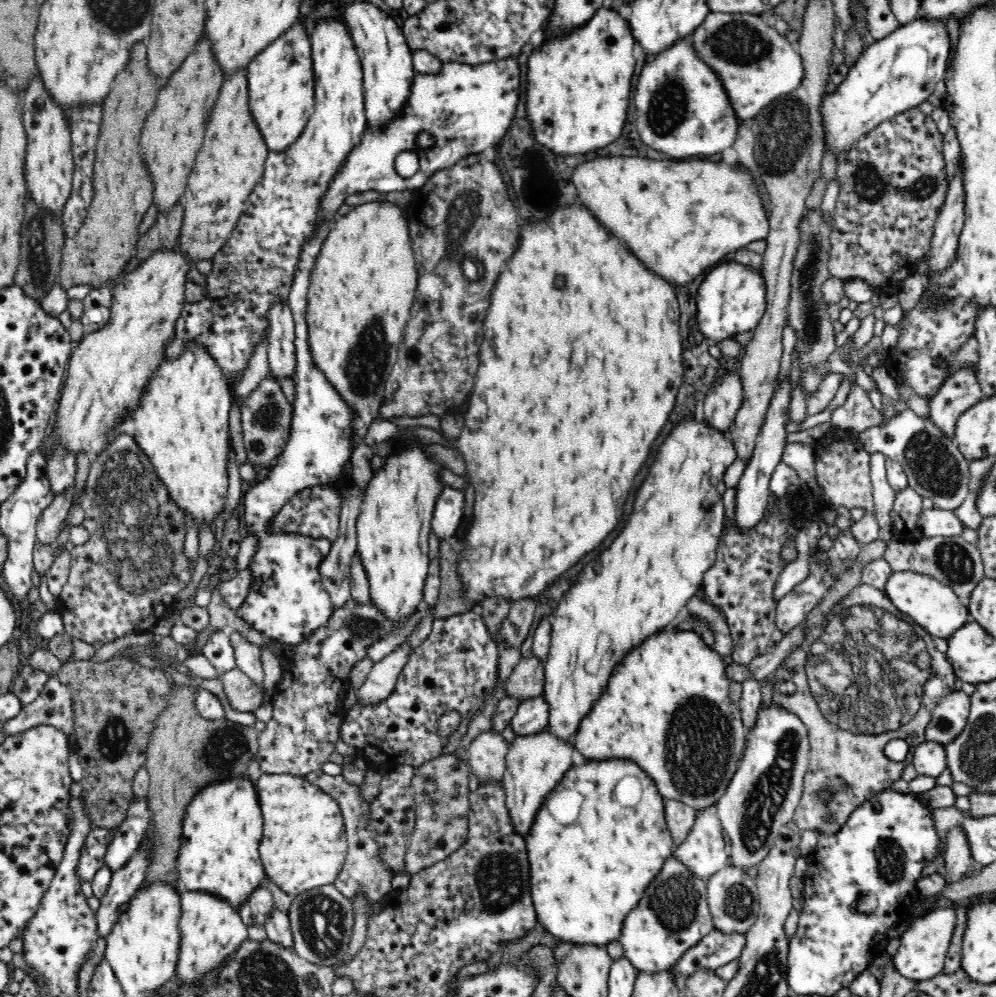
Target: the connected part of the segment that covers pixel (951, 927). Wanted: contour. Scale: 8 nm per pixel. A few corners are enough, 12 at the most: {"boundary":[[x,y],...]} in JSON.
{"boundary":[[945,906],[910,920],[892,956],[910,980],[940,974],[955,936]]}

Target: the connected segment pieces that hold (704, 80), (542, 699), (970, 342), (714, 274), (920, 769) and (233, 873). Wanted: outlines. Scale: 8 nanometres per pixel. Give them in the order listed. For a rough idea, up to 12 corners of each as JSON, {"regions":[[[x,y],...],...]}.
{"regions":[[[693,38],[646,58],[642,142],[710,156],[740,119]],[[544,693],[524,700],[511,718],[515,733],[548,726],[550,705]],[[969,336],[954,355],[940,357],[935,367],[946,379],[958,370],[978,372],[980,345]],[[725,259],[698,288],[711,343],[753,331],[765,313],[762,268]],[[919,744],[912,752],[918,775],[940,776],[947,767],[945,747]],[[244,773],[184,809],[179,885],[239,910],[265,876]]]}

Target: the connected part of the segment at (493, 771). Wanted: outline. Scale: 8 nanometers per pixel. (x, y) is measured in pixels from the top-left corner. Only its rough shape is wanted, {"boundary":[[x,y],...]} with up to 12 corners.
{"boundary":[[494,728],[468,746],[478,782],[503,780],[508,741]]}

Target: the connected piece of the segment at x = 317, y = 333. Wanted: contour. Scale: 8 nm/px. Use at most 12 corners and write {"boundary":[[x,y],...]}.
{"boundary":[[389,201],[338,213],[307,292],[312,359],[362,438],[418,280]]}

